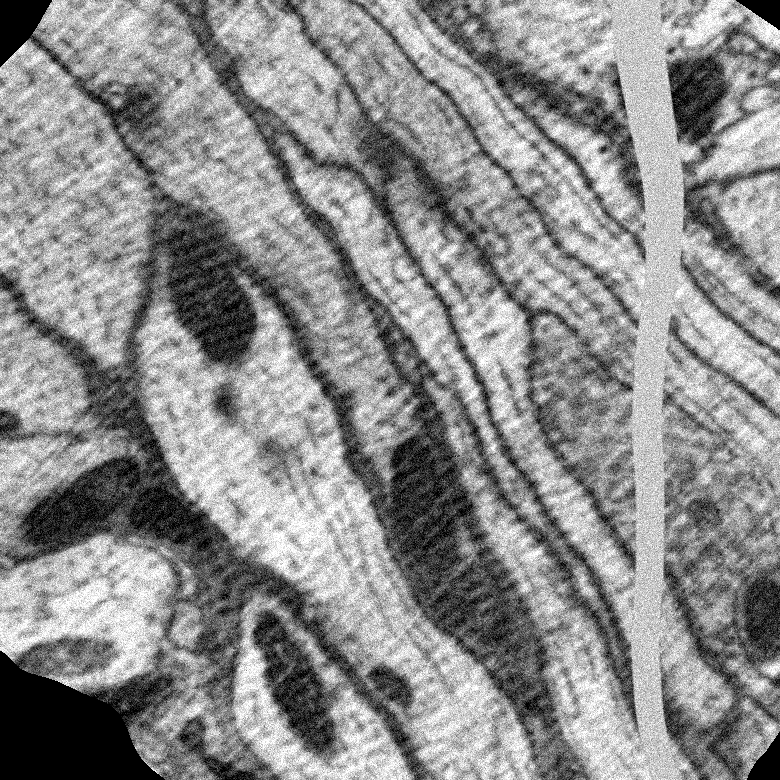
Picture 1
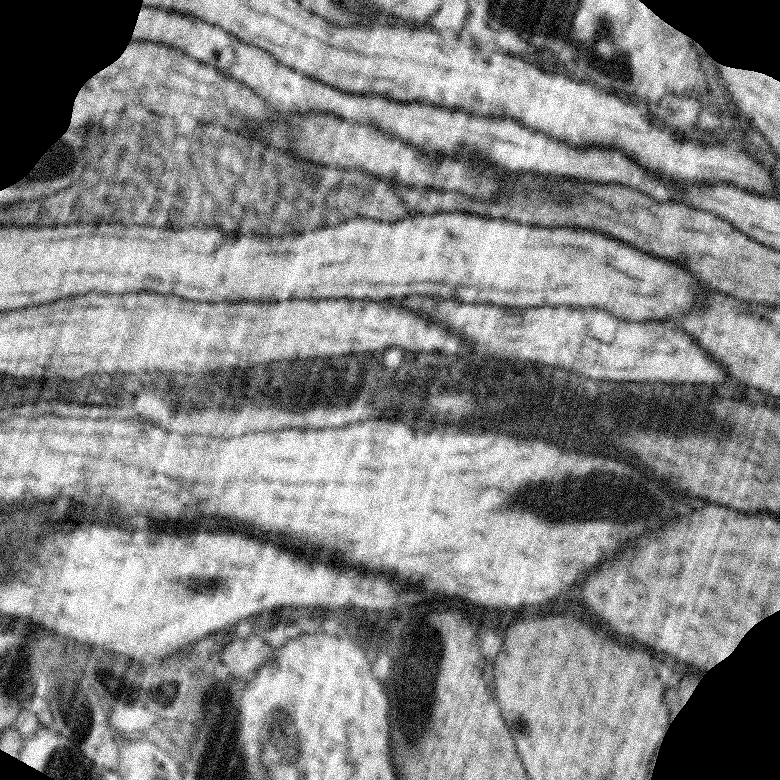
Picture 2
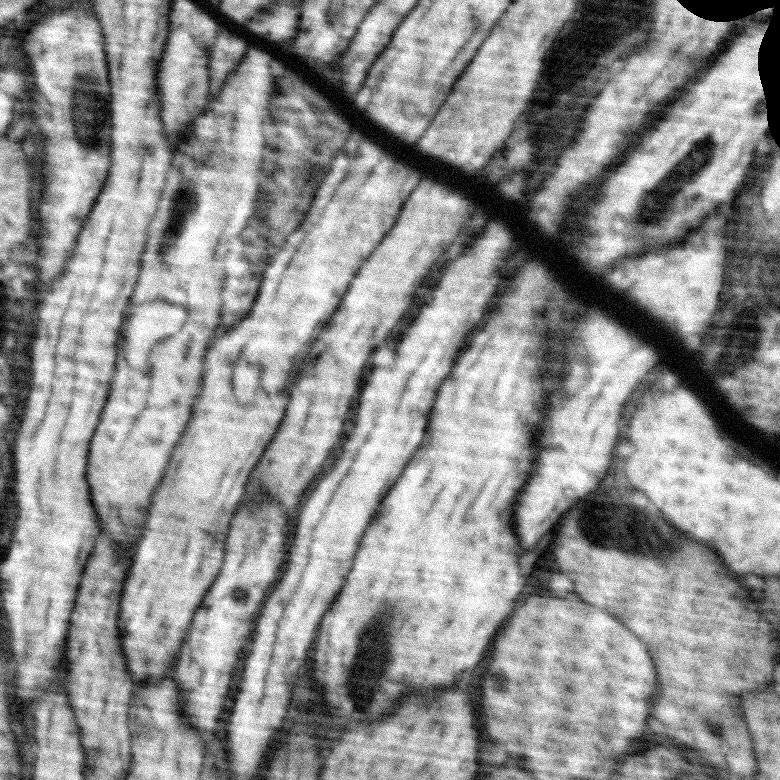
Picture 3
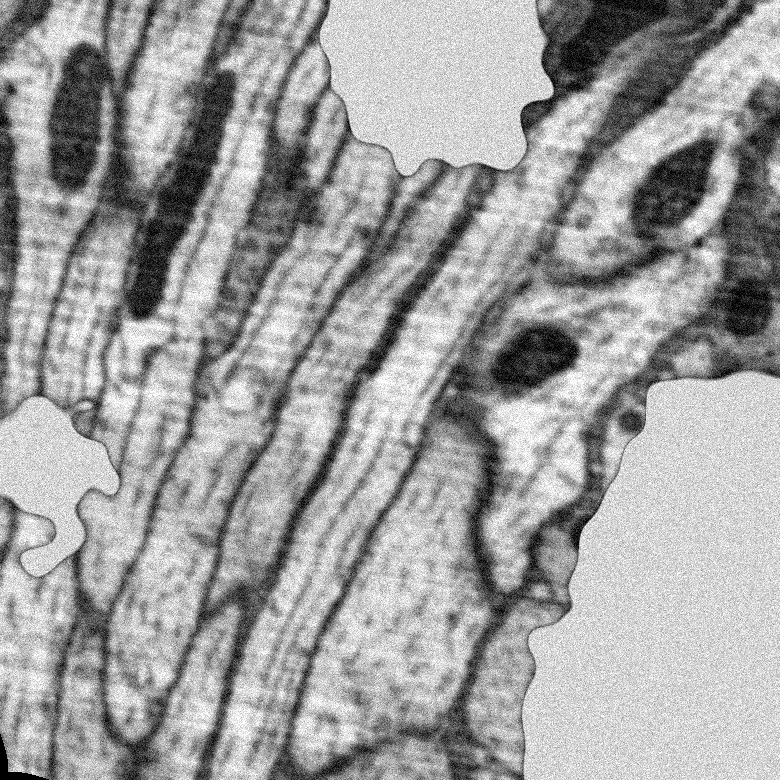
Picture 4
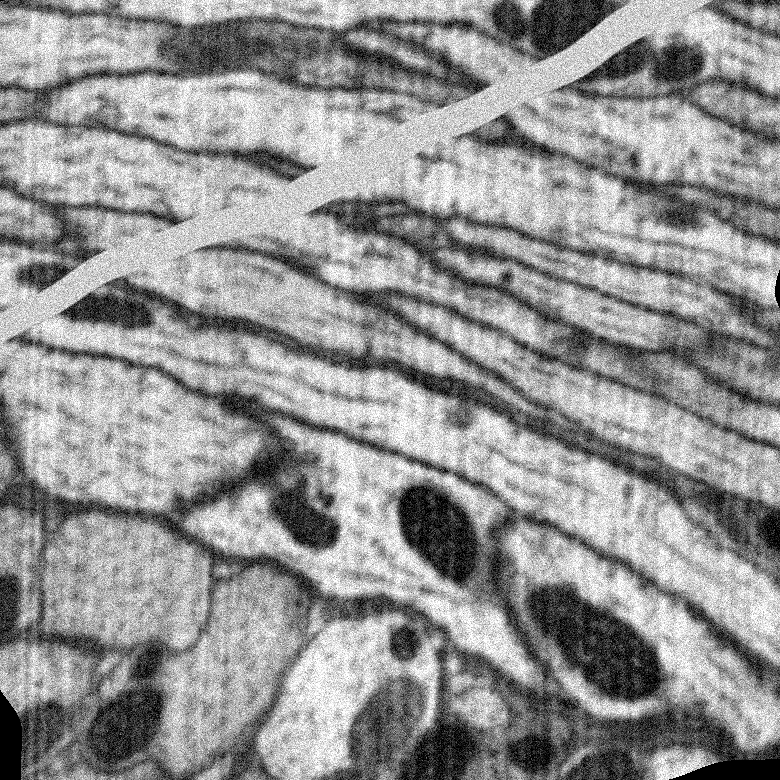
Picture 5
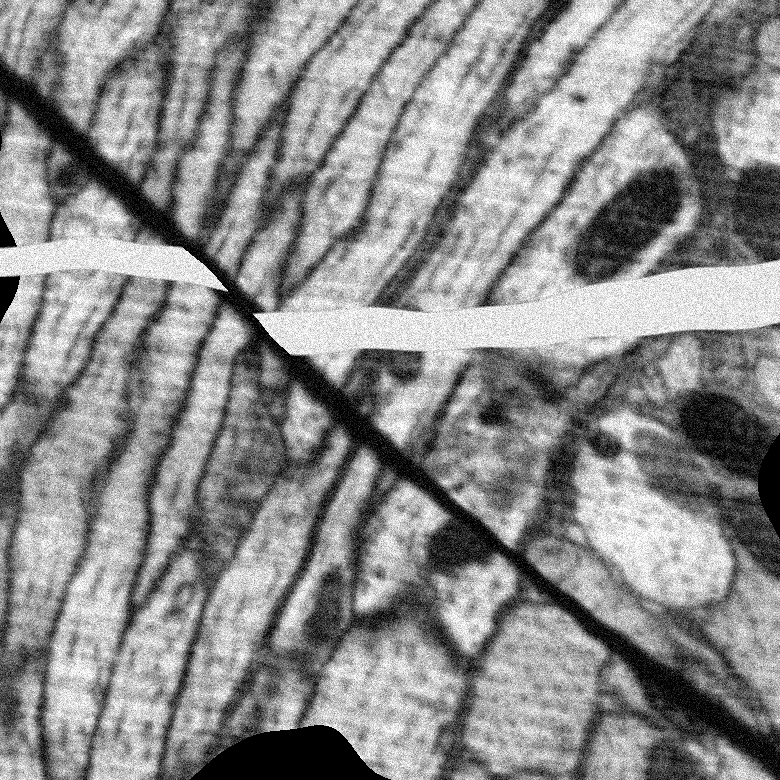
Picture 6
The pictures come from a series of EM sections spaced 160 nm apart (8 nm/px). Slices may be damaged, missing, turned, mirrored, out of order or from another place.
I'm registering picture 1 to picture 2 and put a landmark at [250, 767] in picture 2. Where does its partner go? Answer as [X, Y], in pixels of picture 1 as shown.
[96, 683]

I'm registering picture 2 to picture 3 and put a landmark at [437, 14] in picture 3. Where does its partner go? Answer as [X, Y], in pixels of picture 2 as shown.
[16, 252]

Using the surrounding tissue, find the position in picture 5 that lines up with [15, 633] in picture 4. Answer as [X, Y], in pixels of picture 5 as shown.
[92, 33]

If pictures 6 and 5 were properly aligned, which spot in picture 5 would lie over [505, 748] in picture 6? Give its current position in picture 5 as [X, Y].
[71, 546]

